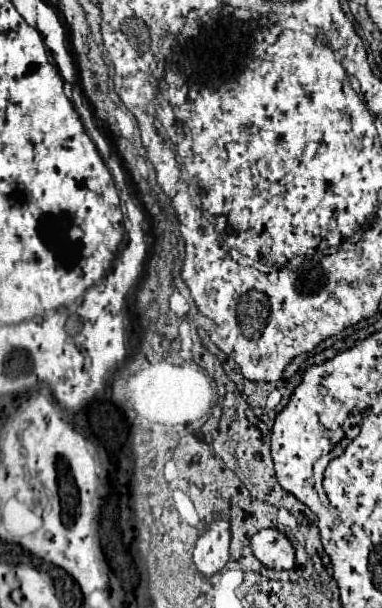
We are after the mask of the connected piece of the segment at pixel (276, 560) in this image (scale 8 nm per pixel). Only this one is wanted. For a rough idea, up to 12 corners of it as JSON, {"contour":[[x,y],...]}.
{"contour":[[276,529],[250,539],[254,555],[272,569],[294,567],[294,547]]}

